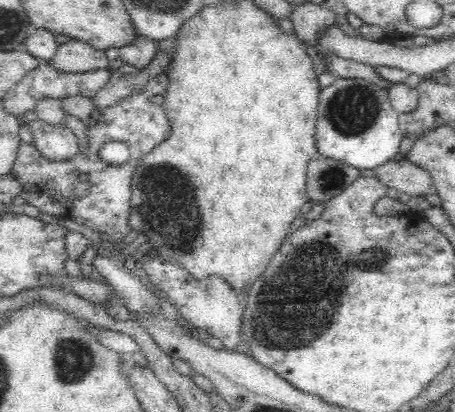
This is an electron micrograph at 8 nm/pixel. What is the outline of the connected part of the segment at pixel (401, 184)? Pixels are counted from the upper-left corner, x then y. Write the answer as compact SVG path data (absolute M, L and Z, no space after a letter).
M404 159L402 161L387 161L381 166L374 169L375 177L381 183L388 186L388 188L396 188L398 192L404 197L419 196L426 194L434 194L436 192L433 186L433 179L427 170L421 168L419 165L413 164L411 161Z

